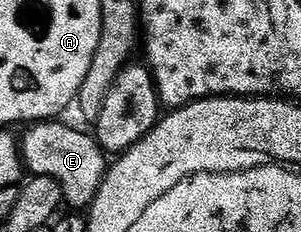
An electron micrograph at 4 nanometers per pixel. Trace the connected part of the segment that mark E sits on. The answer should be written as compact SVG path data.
M51 119L31 124L27 128L30 130L20 137L22 163L27 174L35 177L50 176L58 182L63 191L63 202L74 208L71 210L82 211L93 203L102 186L108 168L108 157L89 132L81 133L64 122L62 119Z

